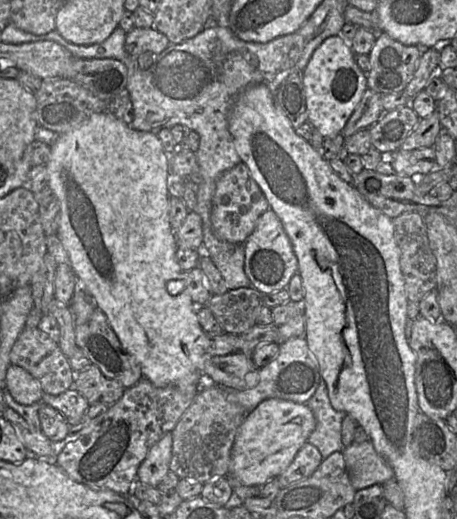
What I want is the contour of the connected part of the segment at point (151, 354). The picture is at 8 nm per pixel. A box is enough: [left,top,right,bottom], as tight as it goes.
[46,110,209,387]

